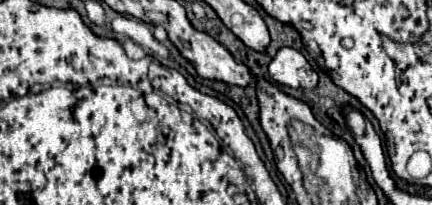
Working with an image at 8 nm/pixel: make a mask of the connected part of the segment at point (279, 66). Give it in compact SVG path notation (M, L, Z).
M292 47L278 49L268 65L268 71L276 83L294 89L314 89L318 85L318 73L312 69L306 57Z

